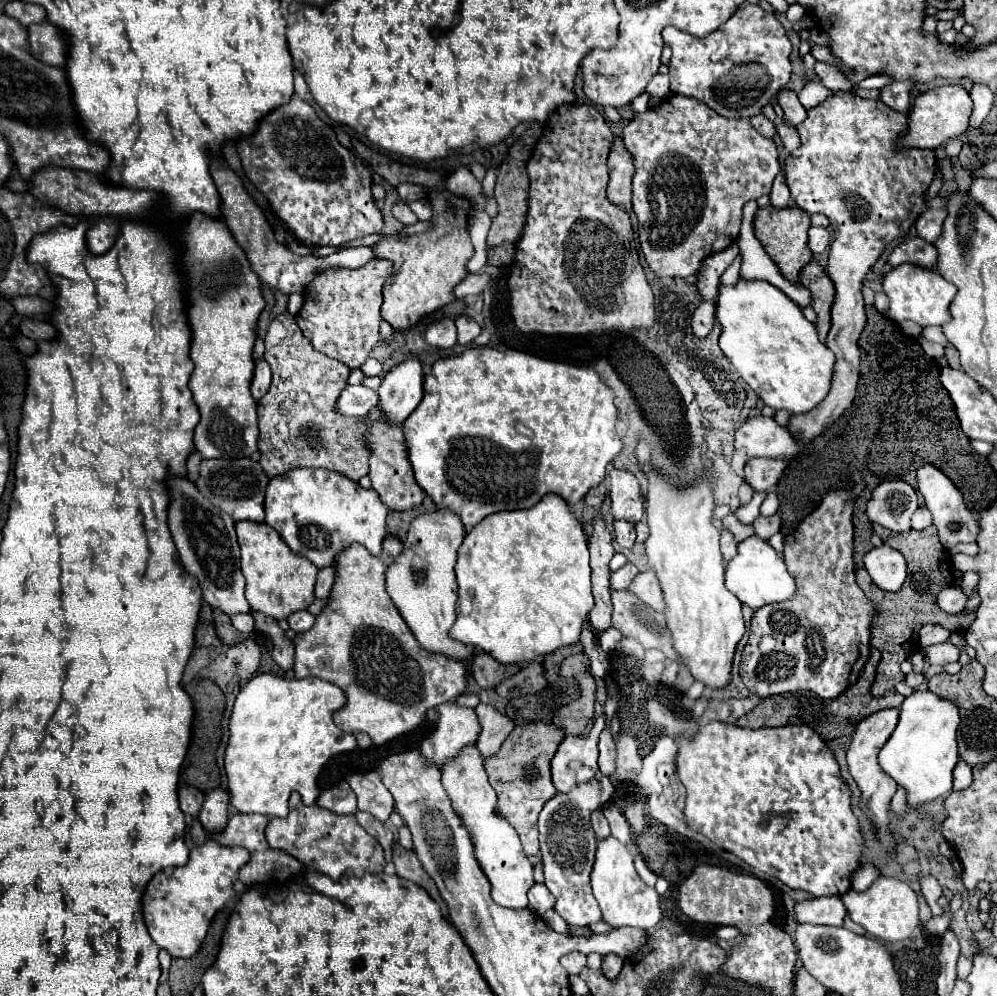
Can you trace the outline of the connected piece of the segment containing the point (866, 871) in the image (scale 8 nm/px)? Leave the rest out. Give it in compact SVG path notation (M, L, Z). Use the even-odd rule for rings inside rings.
M867 862L867 864L861 864L855 872L853 872L853 890L855 892L861 892L865 888L871 886L871 882L881 876L879 868L873 864L873 862Z

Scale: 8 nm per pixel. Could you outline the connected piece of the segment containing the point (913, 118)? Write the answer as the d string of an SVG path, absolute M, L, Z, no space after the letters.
M947 84L947 86L927 90L913 102L911 116L909 116L909 132L905 134L901 144L913 146L913 148L937 150L947 140L957 138L969 130L971 112L973 112L973 100L963 86Z

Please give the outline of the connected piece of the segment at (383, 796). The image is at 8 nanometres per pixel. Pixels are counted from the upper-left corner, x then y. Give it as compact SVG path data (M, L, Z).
M371 770L371 772L361 772L361 774L351 774L347 776L349 786L357 794L357 808L371 812L379 822L387 822L391 812L395 810L395 800L391 792L383 786L381 776Z

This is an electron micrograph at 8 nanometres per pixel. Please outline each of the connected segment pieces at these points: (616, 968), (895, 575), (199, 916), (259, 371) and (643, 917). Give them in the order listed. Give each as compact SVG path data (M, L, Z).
M607 954L607 956L603 956L603 972L605 972L605 976L607 978L617 978L619 976L619 972L621 972L621 966L623 966L623 958L619 958L617 954Z
M885 544L865 554L865 568L873 582L887 592L897 592L907 576L907 564L901 552Z
M209 840L195 846L185 866L169 866L153 876L143 894L143 916L147 930L159 948L165 948L173 958L191 958L209 928L211 918L235 898L233 882L237 872L249 860L245 848L227 848Z
M259 360L257 366L255 366L255 376L253 376L253 382L251 382L251 394L253 398L259 402L261 396L265 396L265 392L269 390L269 384L271 384L271 370L269 370L269 364L265 360Z
M607 836L597 842L597 856L591 872L591 886L593 896L597 898L603 920L611 924L613 928L621 926L635 926L635 928L655 928L661 920L661 900L655 888L649 888L645 882L641 882L639 874L633 868L633 854L631 850L621 844L617 838Z

